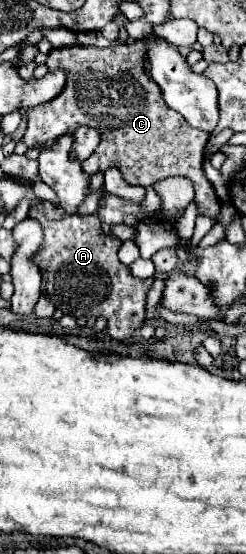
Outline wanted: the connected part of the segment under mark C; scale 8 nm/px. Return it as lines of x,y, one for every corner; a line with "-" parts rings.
145,40
109,48
71,46
51,50
47,54
47,66
49,70
67,70
67,90
63,90
59,98
27,112
29,124
23,142
29,148
37,148
71,132
73,124
95,126
95,130
103,134
103,142
83,162
83,172
87,176
105,172
107,168
119,168
123,180
133,186
155,184
167,176
189,178
195,188
197,214
217,220
221,202
203,172
203,152
209,134
187,126
181,114
165,106
159,86
151,82
143,70
145,54

